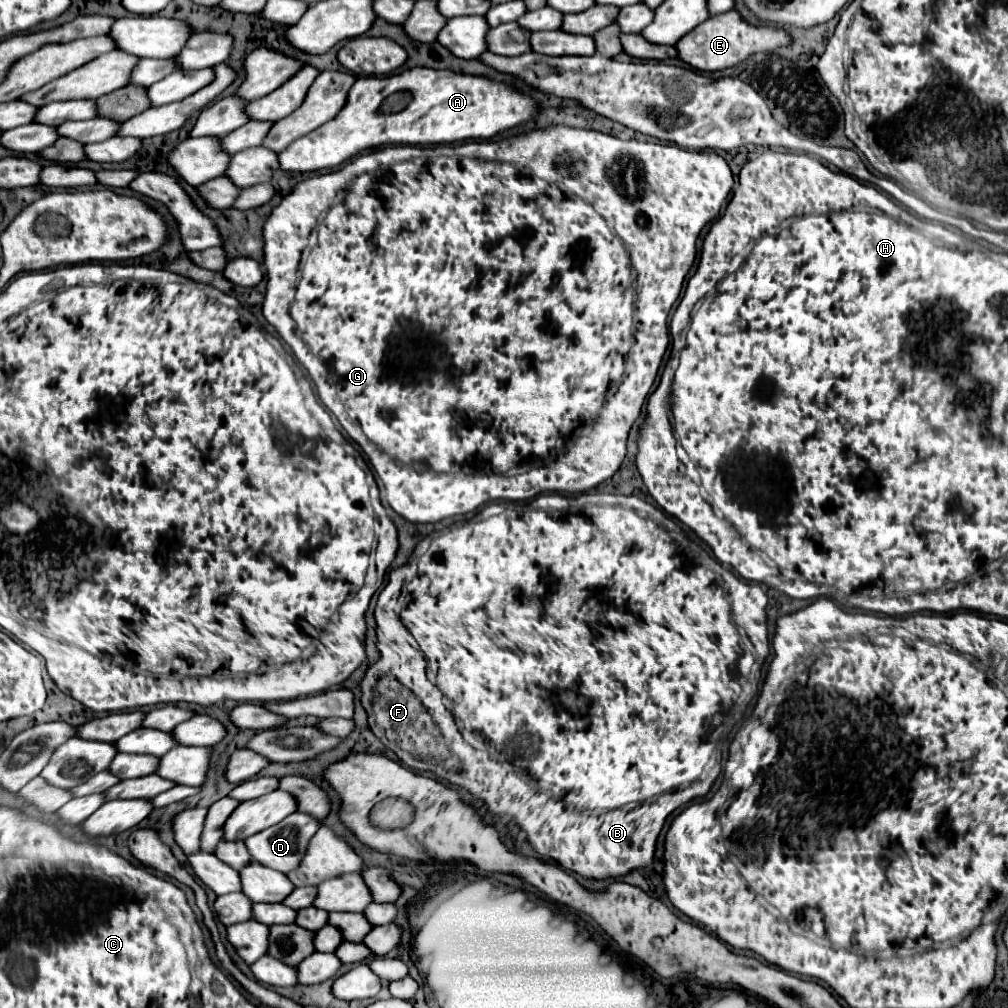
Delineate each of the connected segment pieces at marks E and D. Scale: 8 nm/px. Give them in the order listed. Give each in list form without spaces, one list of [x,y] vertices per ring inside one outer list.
[[[730,9],[720,15],[712,15],[706,19],[706,23],[700,23],[690,35],[684,35],[676,47],[678,47],[678,57],[692,65],[698,71],[722,71],[728,67],[734,67],[742,61],[746,61],[750,55],[762,53],[762,51],[774,51],[780,47],[788,47],[792,43],[792,37],[786,29],[778,25],[752,25],[744,21],[744,17],[736,11]]]
[[[296,811],[296,813],[288,815],[284,821],[268,827],[268,829],[252,835],[252,837],[248,837],[244,843],[246,843],[248,851],[250,851],[250,855],[258,863],[262,863],[262,865],[266,865],[270,869],[282,871],[282,873],[290,873],[290,871],[294,871],[300,865],[300,861],[302,861],[302,857],[306,853],[306,847],[308,847],[310,839],[314,837],[314,833],[318,829],[320,829],[320,823],[314,817]]]

